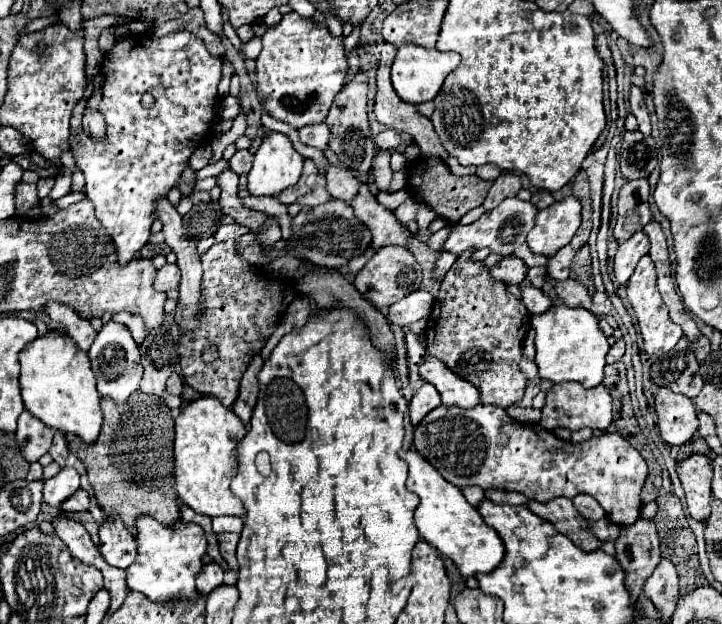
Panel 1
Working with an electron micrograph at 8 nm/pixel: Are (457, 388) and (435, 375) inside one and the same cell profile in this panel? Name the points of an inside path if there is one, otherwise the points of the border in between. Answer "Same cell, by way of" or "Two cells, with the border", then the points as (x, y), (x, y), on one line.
Same cell, by way of (446, 380)

